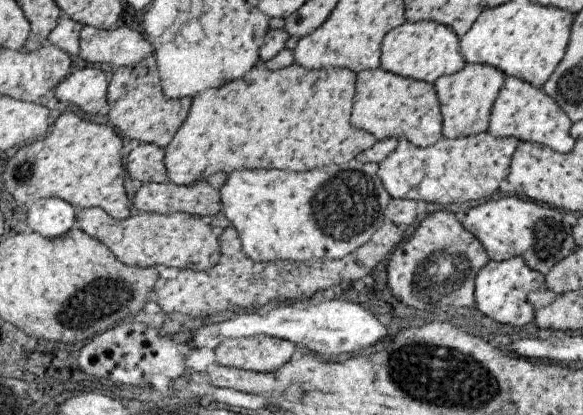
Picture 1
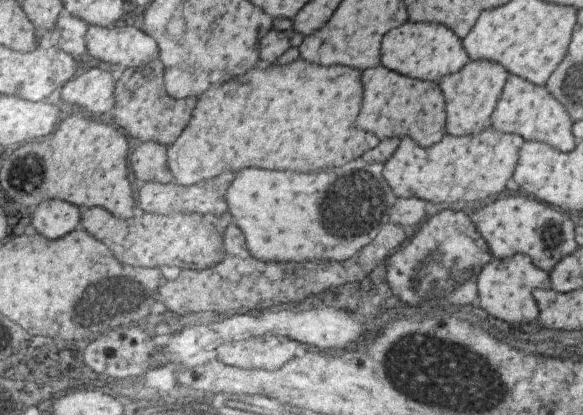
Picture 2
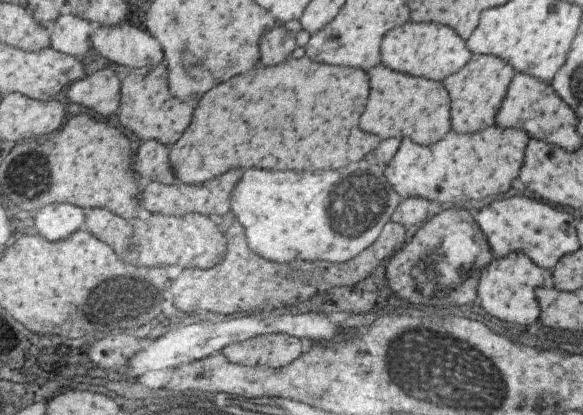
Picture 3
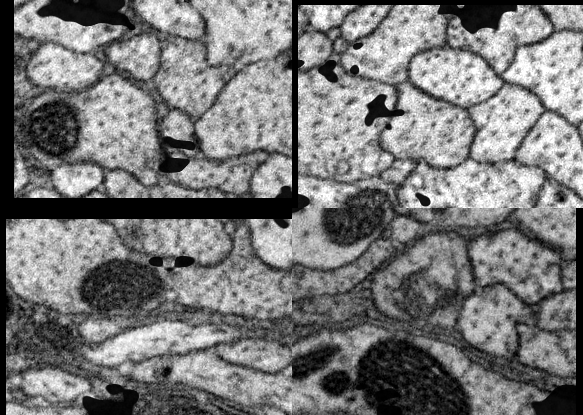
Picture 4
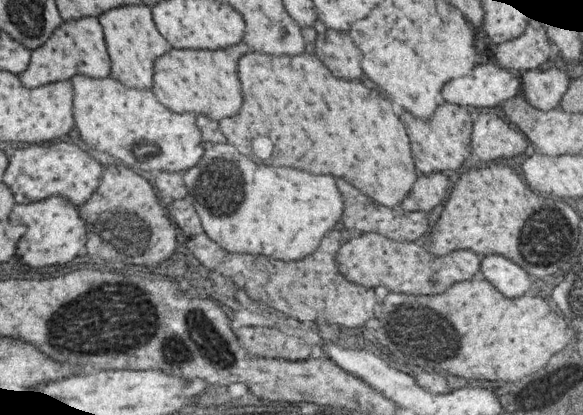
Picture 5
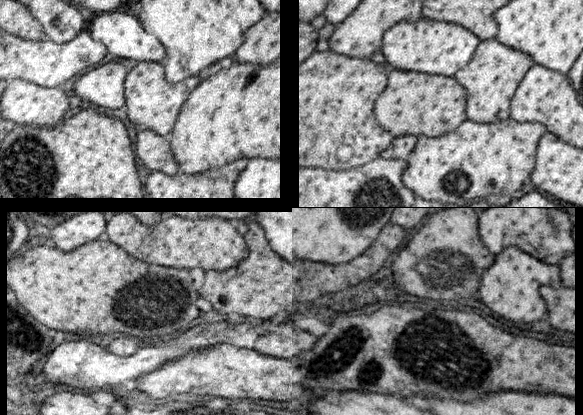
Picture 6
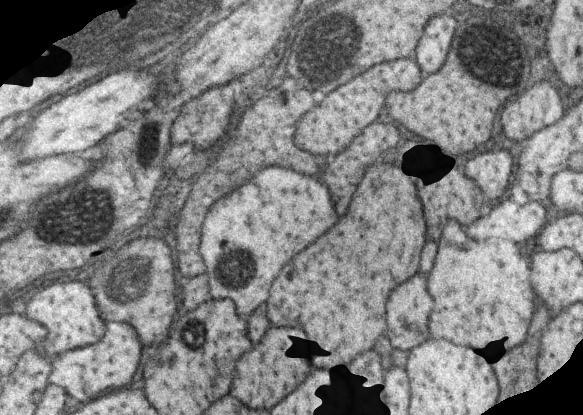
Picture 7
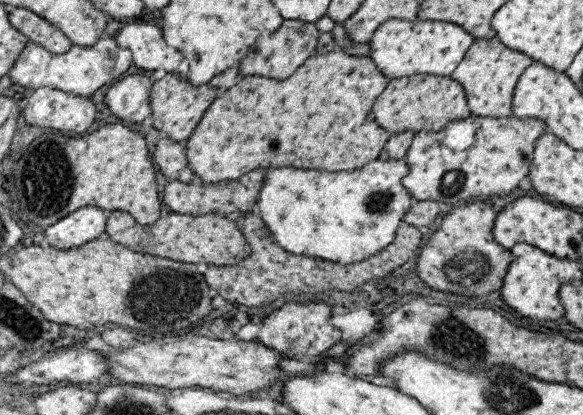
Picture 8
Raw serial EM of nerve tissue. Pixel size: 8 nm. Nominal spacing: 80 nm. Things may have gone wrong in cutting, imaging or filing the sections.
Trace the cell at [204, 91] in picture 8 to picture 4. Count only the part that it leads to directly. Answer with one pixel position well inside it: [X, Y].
[185, 82]

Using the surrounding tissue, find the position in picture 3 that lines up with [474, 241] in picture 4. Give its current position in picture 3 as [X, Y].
[484, 212]

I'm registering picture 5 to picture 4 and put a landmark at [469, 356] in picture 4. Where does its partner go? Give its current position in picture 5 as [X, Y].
[63, 277]

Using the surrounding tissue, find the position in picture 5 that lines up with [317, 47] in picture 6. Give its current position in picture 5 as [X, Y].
[309, 48]

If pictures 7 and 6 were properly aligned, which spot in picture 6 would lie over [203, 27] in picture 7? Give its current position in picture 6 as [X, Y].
[238, 403]

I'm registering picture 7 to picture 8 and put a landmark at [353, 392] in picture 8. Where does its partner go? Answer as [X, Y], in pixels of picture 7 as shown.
[120, 116]

